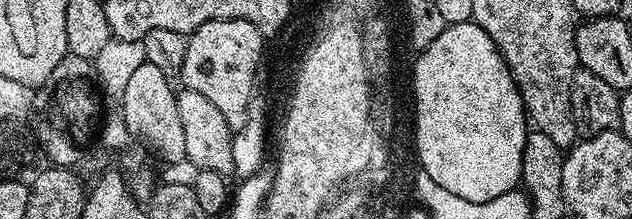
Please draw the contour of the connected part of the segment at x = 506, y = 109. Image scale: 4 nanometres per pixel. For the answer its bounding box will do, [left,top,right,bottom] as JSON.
[418,19,528,203]

